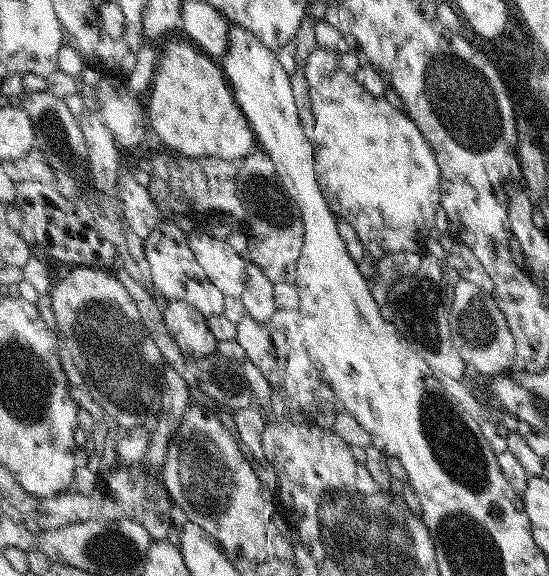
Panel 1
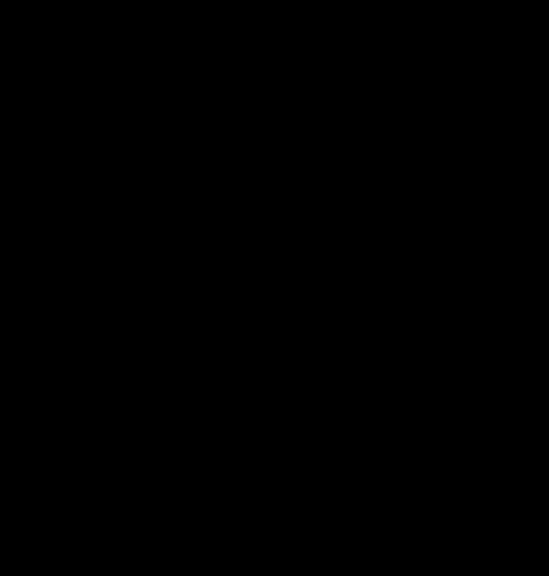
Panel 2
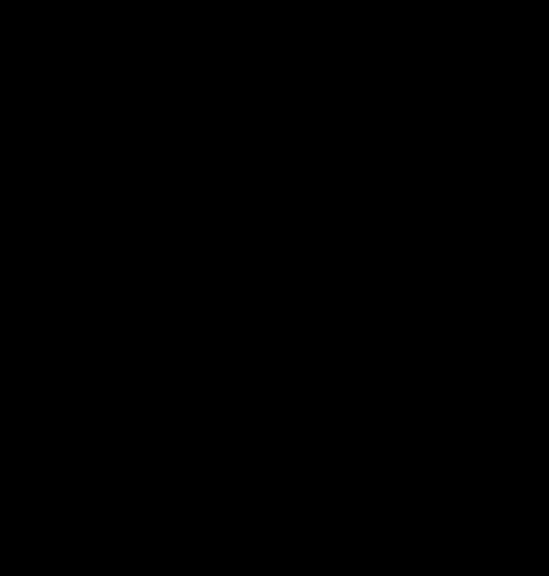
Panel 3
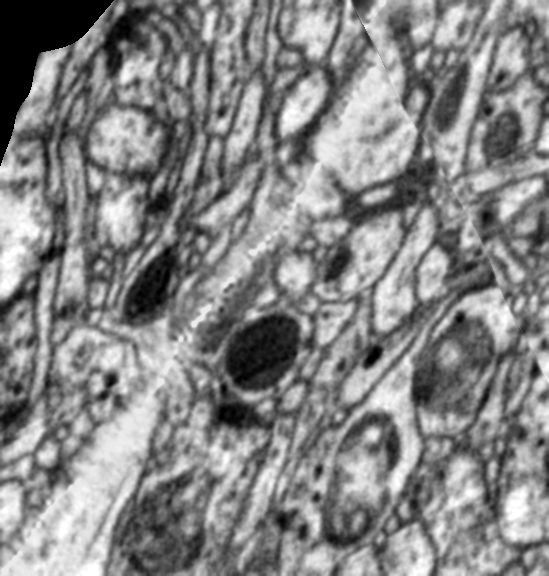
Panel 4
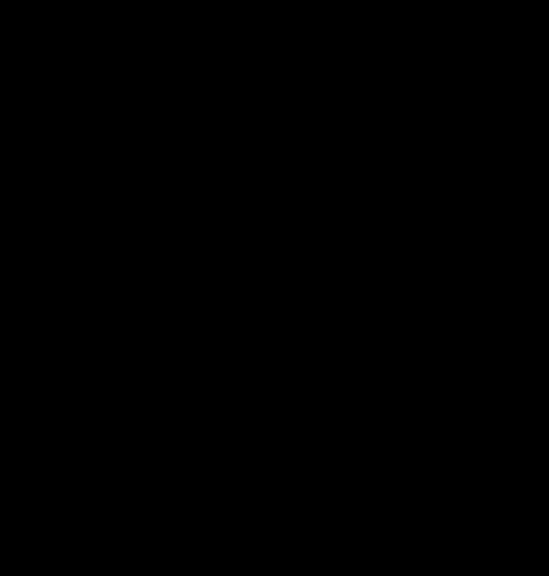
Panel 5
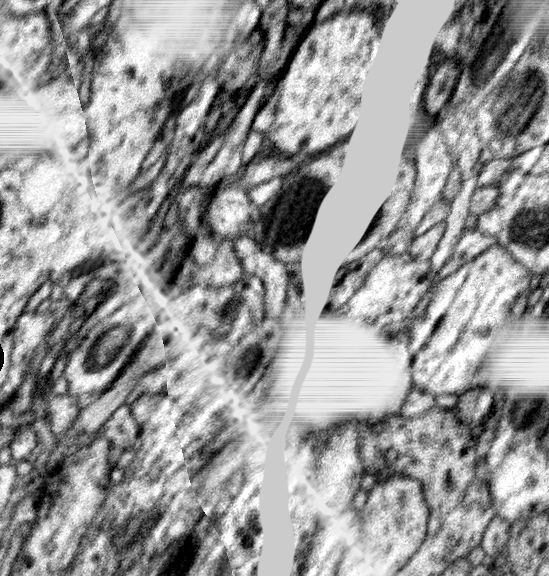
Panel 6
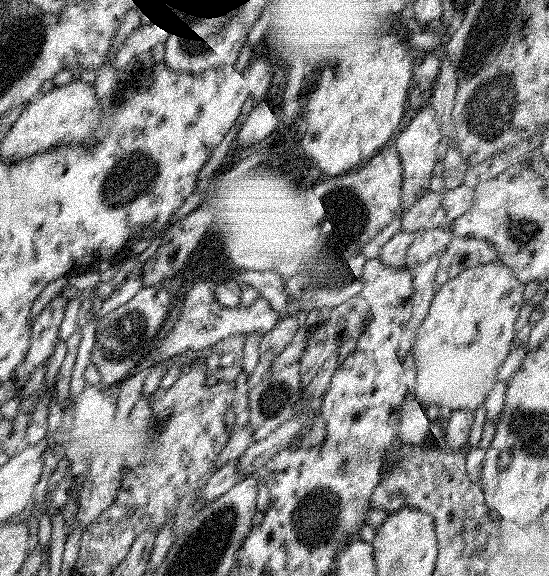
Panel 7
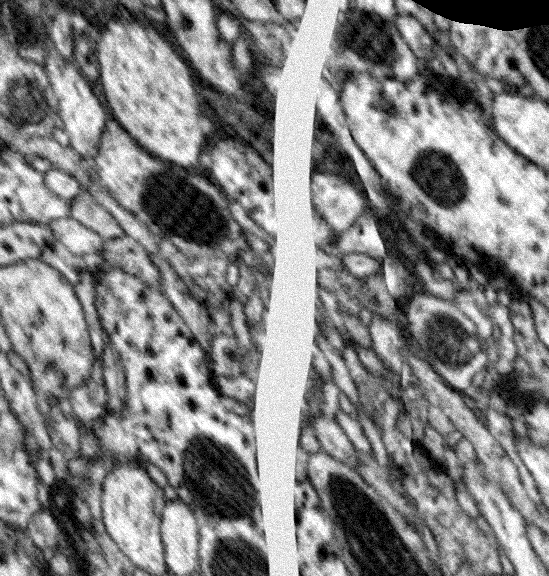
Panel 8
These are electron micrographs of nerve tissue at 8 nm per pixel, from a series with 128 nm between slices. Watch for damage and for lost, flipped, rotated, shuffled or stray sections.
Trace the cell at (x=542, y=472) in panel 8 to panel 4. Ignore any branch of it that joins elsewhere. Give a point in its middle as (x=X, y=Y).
(x=7, y=509)

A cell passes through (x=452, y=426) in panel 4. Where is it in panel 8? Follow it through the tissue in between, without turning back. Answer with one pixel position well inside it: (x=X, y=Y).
(x=47, y=331)

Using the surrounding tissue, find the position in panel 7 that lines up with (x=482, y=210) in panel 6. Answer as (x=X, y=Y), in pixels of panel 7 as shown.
(x=468, y=221)

